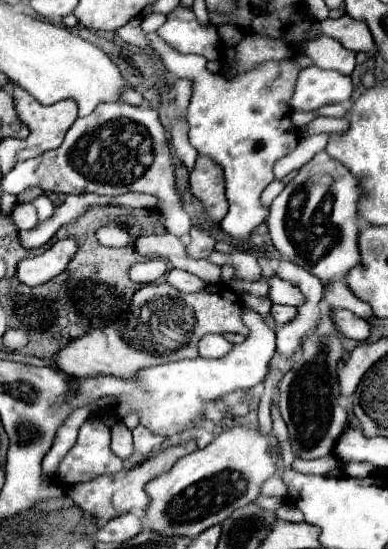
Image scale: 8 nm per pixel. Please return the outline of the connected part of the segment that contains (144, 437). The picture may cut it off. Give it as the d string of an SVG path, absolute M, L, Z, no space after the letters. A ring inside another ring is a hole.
M136 426L132 430L132 436L134 436L134 452L140 454L150 454L164 442L164 438L154 438L154 434L150 434L150 430L146 430L144 426Z

